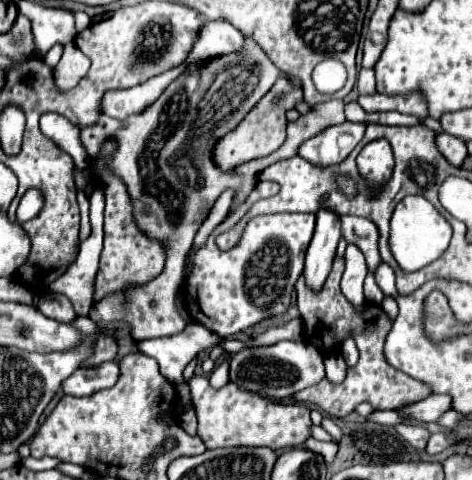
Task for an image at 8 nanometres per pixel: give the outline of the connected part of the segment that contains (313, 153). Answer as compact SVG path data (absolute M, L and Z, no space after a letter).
M344 122L330 126L318 136L306 140L300 146L300 156L318 168L340 164L362 140L366 122Z

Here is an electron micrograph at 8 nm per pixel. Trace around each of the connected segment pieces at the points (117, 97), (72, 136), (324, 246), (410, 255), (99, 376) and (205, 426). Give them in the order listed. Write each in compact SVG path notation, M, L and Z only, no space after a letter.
M182 66L168 70L164 74L158 74L158 76L150 78L150 80L146 80L134 88L108 90L102 96L100 108L106 116L118 118L118 120L122 120L134 112L140 112L146 106L150 106L162 94L162 90L168 86L168 82L172 82L180 72L182 72Z
M46 112L46 114L42 114L42 118L40 118L40 130L42 130L48 138L54 138L54 142L56 142L64 152L68 152L68 154L74 158L76 168L84 170L84 168L90 164L88 154L86 154L86 150L82 148L82 144L80 144L80 140L78 140L78 126L74 126L68 118L64 118L62 114Z
M318 208L316 212L316 230L306 252L306 284L312 290L320 290L322 282L330 274L332 260L336 254L336 244L340 240L340 216L332 214L328 208Z
M406 196L394 210L390 220L390 250L402 270L414 272L438 260L448 248L452 228L446 218L422 196Z
M104 362L102 366L80 366L66 382L62 382L64 394L70 396L90 396L98 390L114 386L118 380L118 364Z
M193 375L187 381L192 404L198 416L198 436L204 440L206 448L226 448L226 446L268 446L272 450L278 448L296 448L302 446L306 438L310 438L310 408L304 404L280 404L264 398L260 394L242 390L228 382L226 388L210 388L209 380L205 376Z

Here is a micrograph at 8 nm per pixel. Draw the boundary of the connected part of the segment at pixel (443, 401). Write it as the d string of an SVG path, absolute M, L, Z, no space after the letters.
M430 394L422 402L410 404L406 408L400 408L404 416L408 416L412 422L438 422L438 418L452 408L452 398L446 394Z

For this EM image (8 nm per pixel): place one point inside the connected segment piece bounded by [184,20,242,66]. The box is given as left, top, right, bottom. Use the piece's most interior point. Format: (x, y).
(217, 37)

